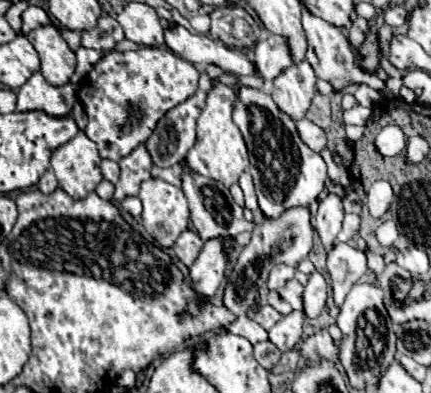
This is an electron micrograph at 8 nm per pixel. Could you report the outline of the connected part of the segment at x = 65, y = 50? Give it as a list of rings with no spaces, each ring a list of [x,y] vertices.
[[[42,26],[28,34],[30,44],[40,54],[42,76],[52,86],[70,82],[76,68],[76,54],[68,48],[56,26]]]

